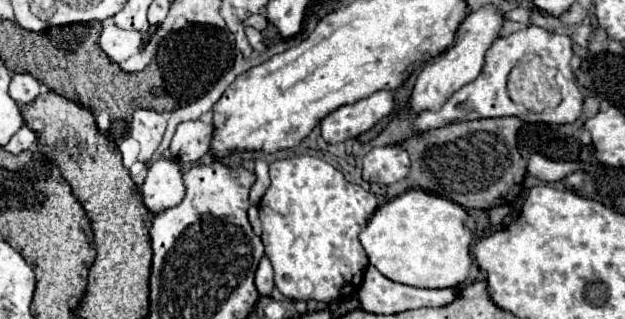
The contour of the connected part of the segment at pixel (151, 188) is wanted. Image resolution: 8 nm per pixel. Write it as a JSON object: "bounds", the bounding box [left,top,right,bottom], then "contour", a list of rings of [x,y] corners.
{"bounds":[140,159,184,213],"contour":[[[158,159],[150,165],[148,177],[140,187],[142,201],[148,211],[160,213],[176,207],[184,199],[184,183],[180,165],[174,159]]]}

